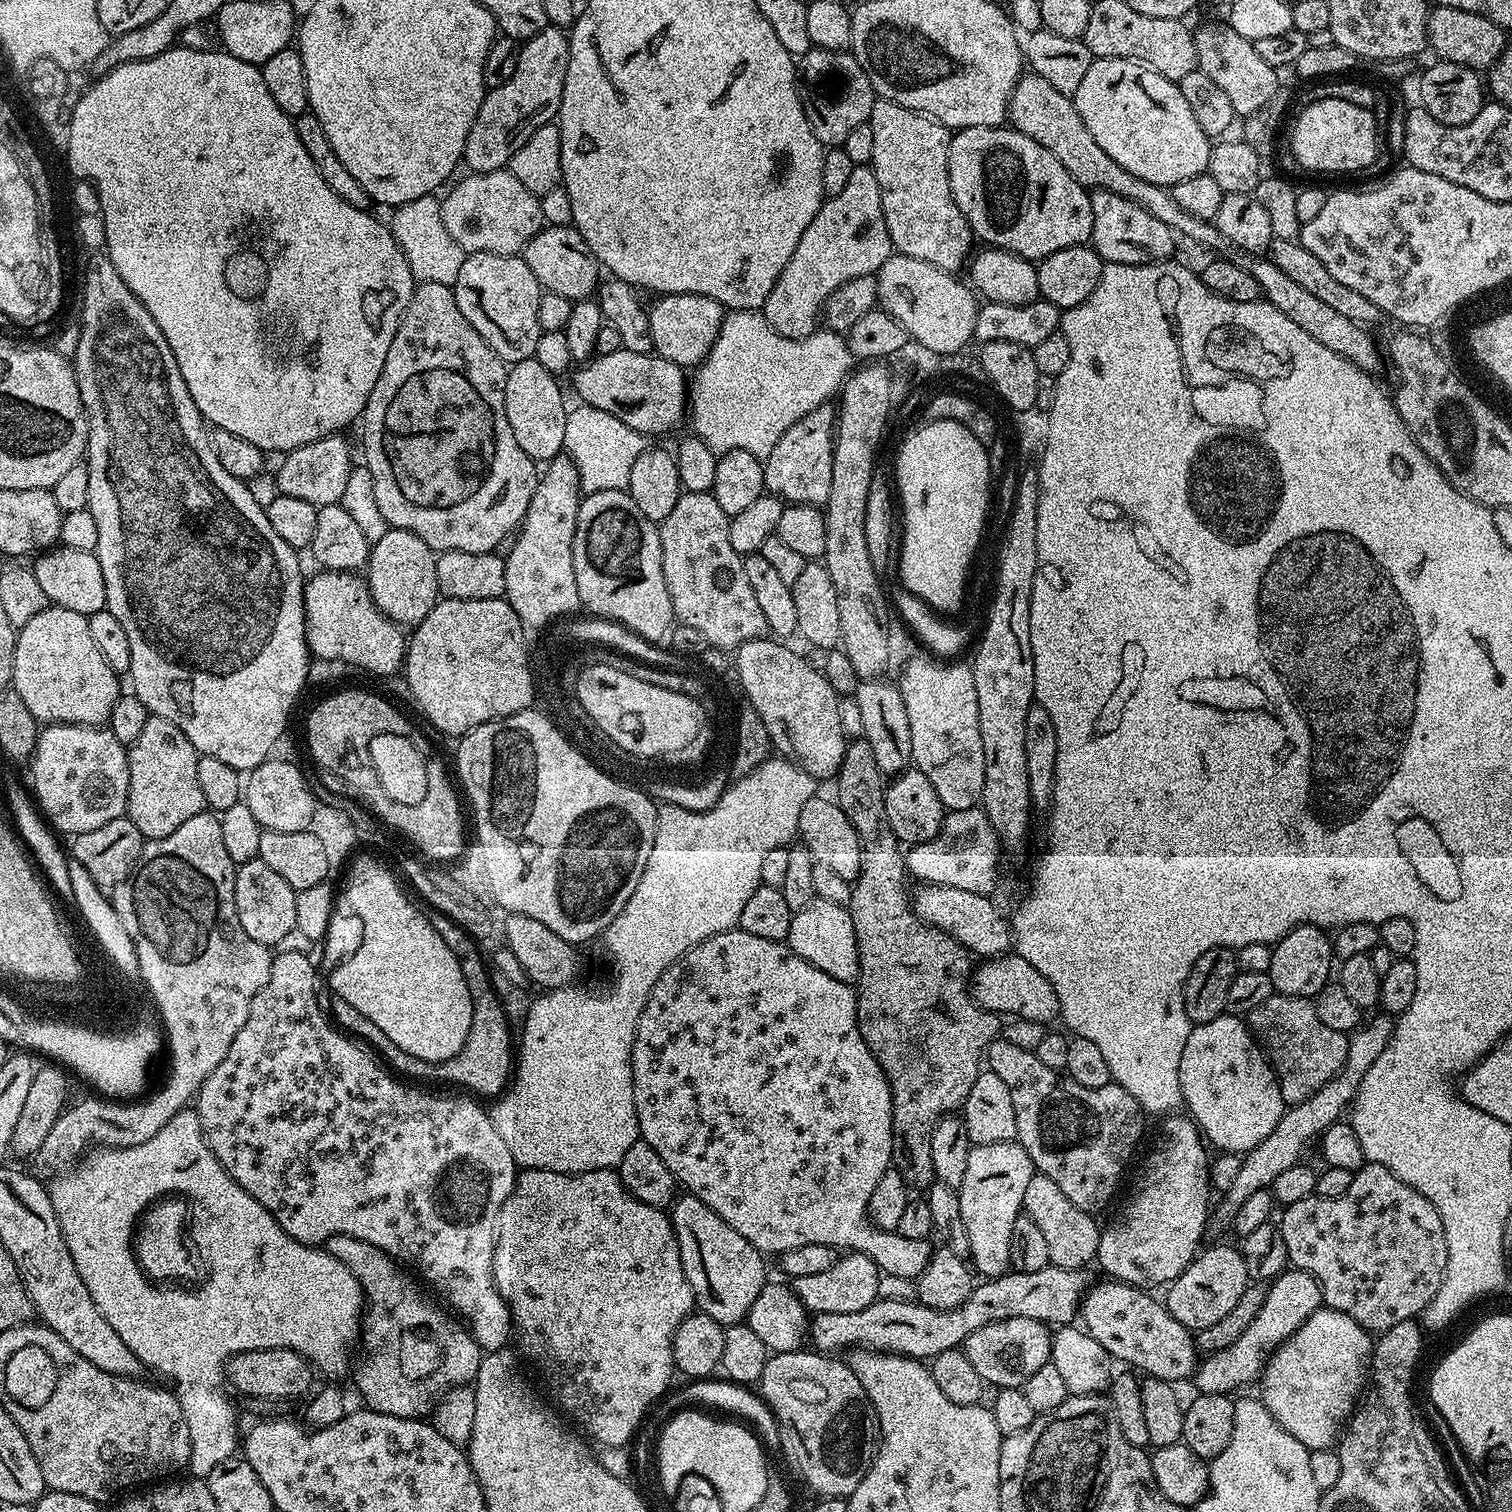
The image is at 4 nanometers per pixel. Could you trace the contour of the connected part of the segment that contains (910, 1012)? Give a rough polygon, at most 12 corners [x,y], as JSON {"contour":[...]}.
{"contour":[[845,747],[834,799],[862,850],[846,906],[856,1021],[892,1091],[895,1163],[934,1180],[997,1013],[922,922],[886,777]]}

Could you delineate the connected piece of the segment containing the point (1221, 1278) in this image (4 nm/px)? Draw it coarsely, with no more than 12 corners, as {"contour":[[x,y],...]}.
{"contour":[[1205,1247],[1167,1285],[1182,1326],[1214,1326],[1250,1285],[1243,1251]]}

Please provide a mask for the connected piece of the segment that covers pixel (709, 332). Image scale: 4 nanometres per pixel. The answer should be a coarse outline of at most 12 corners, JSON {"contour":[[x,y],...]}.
{"contour":[[701,292],[648,308],[655,355],[685,370],[718,338],[726,309]]}

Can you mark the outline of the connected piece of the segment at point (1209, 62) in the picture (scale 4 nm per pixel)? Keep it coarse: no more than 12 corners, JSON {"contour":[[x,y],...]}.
{"contour":[[1226,22],[1194,32],[1199,71],[1237,117],[1278,91],[1277,69]]}

